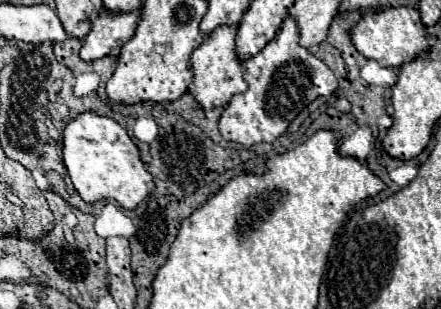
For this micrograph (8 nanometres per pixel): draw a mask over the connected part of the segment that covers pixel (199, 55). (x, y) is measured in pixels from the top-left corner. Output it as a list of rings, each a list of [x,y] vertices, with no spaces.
[[[220,25],[204,39],[200,49],[192,53],[194,81],[190,85],[190,93],[196,97],[202,109],[226,105],[232,95],[244,93],[244,89],[248,89],[248,83],[244,79],[244,61],[236,53],[236,33],[238,25]]]

